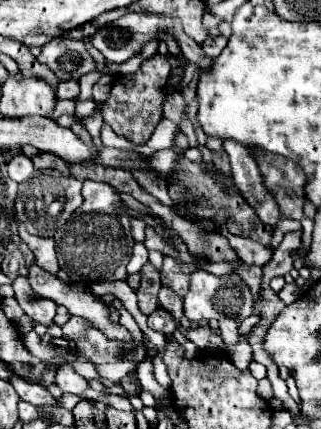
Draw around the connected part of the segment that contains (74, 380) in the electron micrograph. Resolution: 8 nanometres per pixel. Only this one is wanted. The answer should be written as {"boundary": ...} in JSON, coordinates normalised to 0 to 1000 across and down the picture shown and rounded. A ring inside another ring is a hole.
{"boundary":[[[190,851],[190,860],[178,865],[171,893],[202,911],[202,916],[227,916],[227,921],[259,921],[265,907],[277,907],[277,893],[265,879],[252,879],[227,851]]]}

